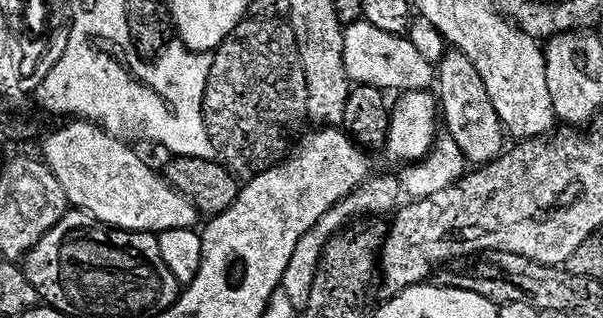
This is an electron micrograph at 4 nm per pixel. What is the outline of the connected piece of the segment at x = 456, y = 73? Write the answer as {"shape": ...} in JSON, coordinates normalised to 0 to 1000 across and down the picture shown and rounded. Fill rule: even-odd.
{"shape":[[[758,160],[741,164],[733,179],[730,208],[733,208],[730,343],[736,358],[738,403],[746,425],[755,431],[781,522],[811,519],[836,478],[836,453],[833,456],[836,396],[803,274],[803,248],[796,236],[796,223],[789,223],[786,201]]]}

